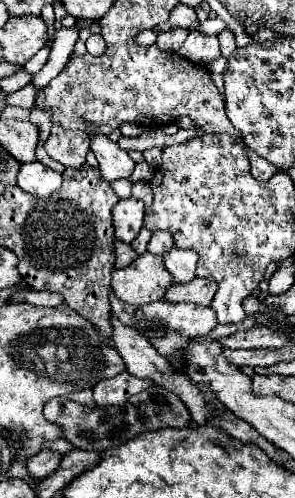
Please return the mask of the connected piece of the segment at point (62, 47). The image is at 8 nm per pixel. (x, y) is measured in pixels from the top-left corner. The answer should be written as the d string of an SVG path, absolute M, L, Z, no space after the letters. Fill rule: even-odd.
M61 28L57 34L55 34L55 42L53 42L53 48L51 48L51 56L47 60L47 64L41 68L41 72L31 80L31 84L41 90L45 88L63 68L65 64L69 62L71 54L73 54L73 46L77 42L77 36L79 32L75 28Z

